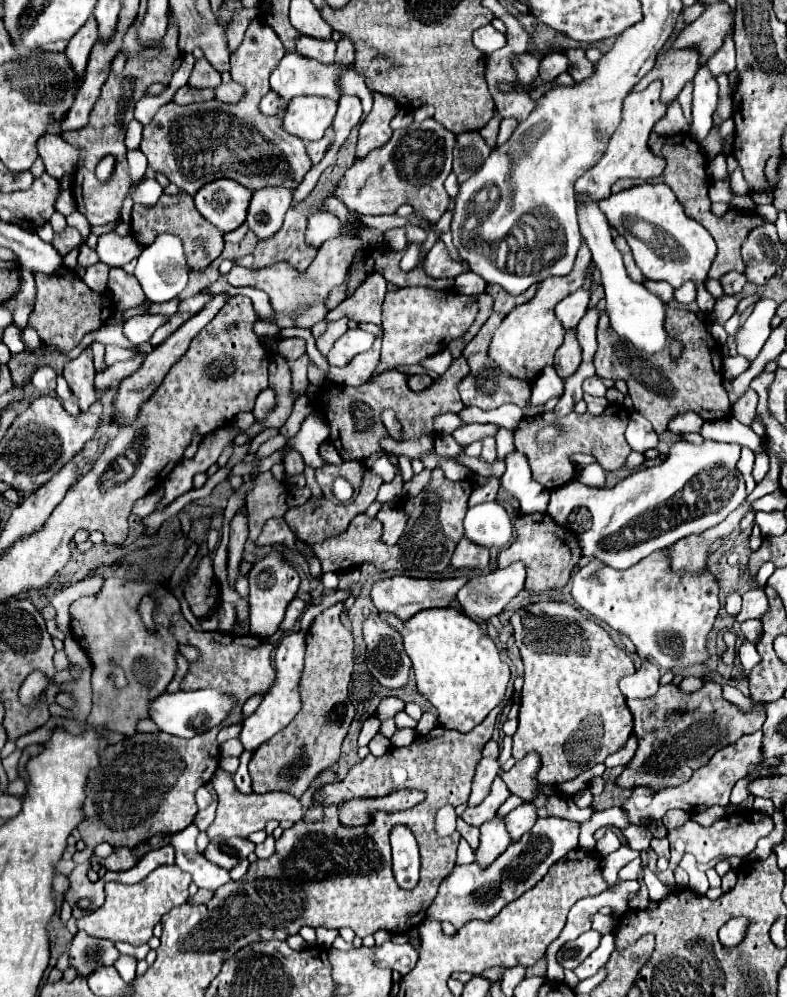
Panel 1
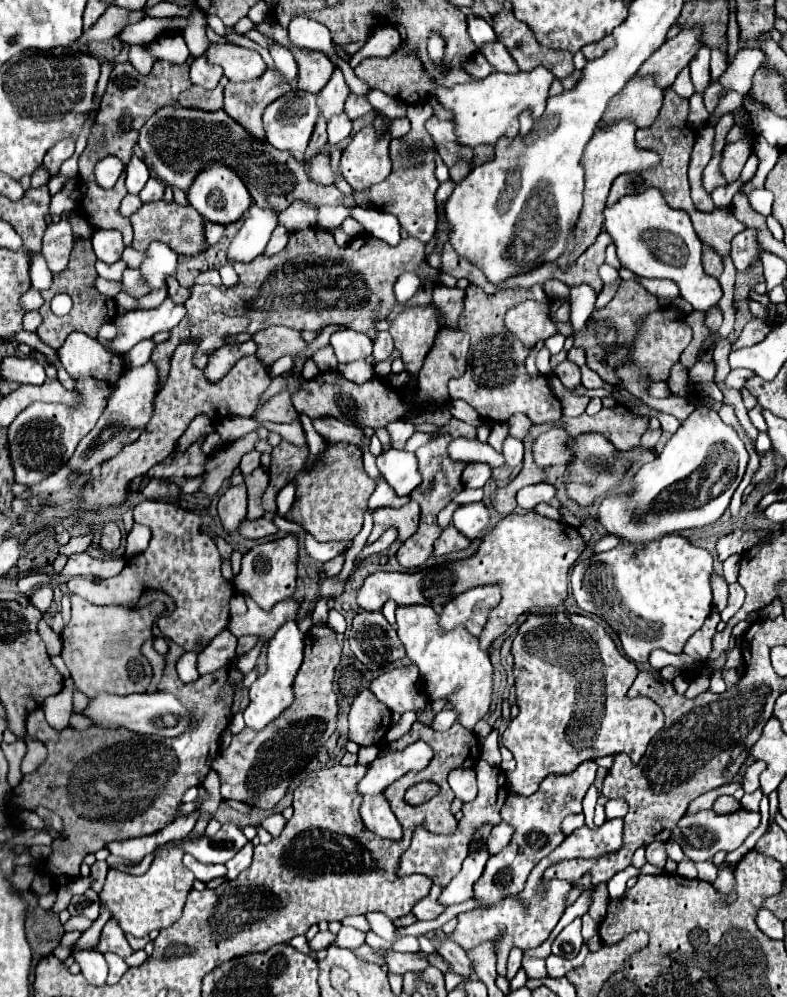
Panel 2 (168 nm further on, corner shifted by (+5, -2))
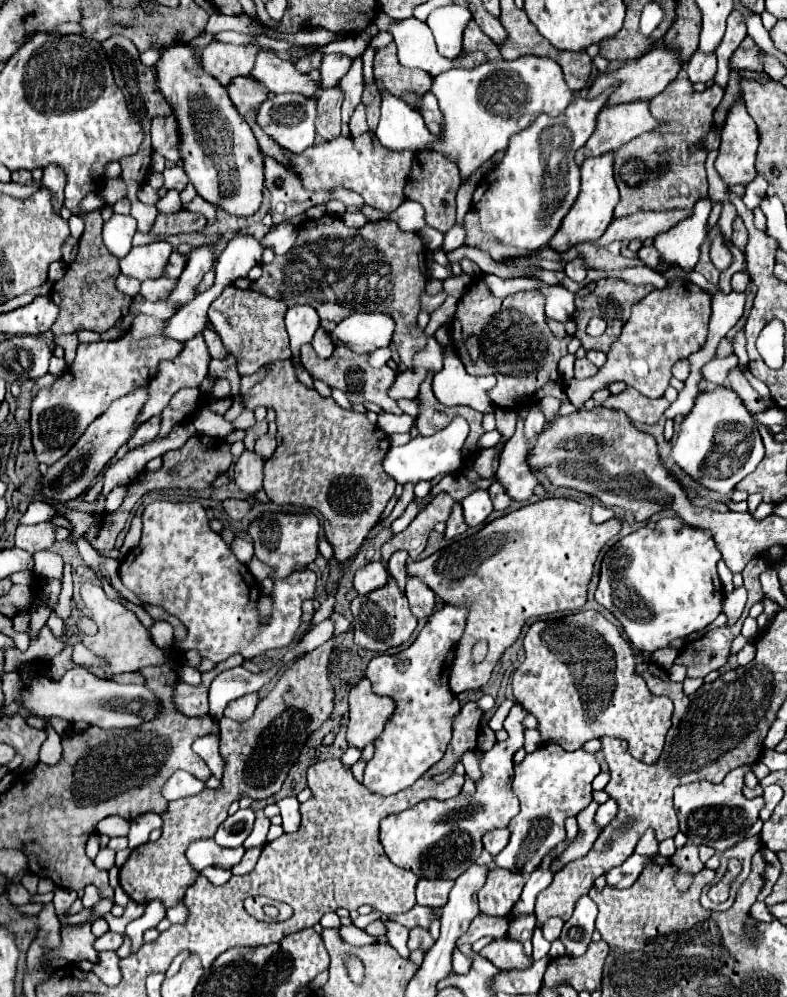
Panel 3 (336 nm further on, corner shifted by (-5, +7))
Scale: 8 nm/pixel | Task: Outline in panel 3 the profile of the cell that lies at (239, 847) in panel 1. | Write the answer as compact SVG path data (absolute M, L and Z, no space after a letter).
M238 809L230 815L216 831L214 839L222 847L240 847L246 837L250 835L254 825L254 811L252 809Z

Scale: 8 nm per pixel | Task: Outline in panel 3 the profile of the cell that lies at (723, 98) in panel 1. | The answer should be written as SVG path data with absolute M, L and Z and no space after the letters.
M686 71L680 75L650 101L652 115L660 119L664 125L656 127L656 131L644 133L630 143L622 145L614 151L614 179L620 189L620 203L614 209L614 217L632 215L636 211L668 211L668 209L686 209L694 207L698 199L706 197L706 153L698 151L696 155L688 155L688 145L700 141L714 125L714 109L722 101L724 89L718 85L708 87L702 93L692 89Z

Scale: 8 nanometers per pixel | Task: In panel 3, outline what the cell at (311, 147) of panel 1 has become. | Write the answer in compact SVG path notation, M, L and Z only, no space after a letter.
M326 87L318 99L318 117L316 133L326 141L332 141L340 135L340 105L342 105L340 87Z

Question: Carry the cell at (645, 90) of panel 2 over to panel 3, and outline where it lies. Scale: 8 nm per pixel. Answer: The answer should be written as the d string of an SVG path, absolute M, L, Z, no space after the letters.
M632 101L608 107L598 115L592 139L588 139L588 143L584 143L584 147L576 151L576 163L580 165L588 157L616 151L630 139L652 131L658 125L660 123L652 117L648 109L648 101Z

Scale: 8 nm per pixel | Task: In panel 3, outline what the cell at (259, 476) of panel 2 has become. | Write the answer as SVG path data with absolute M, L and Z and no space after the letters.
M266 433L266 435L262 435L260 439L256 439L256 453L260 453L264 459L270 459L272 457L272 453L274 453L274 449L276 449L276 441Z

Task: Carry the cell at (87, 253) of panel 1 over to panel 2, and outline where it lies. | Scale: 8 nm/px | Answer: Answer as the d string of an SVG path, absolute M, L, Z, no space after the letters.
M118 260L116 264L104 264L104 262L96 262L96 272L98 276L106 278L106 280L120 280L122 272L126 270L126 264L122 260Z

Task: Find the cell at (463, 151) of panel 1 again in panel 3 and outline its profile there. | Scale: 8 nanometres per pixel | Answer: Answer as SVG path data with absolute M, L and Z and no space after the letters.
M432 93L424 95L420 115L424 117L424 123L426 123L426 127L428 127L430 133L438 133L438 131L440 131L442 113L440 113L440 109L438 109L438 101L436 101L436 97L434 97Z

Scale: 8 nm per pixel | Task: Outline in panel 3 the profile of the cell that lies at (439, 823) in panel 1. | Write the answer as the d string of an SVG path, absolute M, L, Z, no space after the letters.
M466 751L464 757L462 757L462 765L464 765L466 773L468 773L474 781L478 781L478 777L480 777L480 767L478 767L476 751Z

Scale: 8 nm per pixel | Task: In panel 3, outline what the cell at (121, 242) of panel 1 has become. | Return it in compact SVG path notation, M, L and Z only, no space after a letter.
M112 215L104 223L104 245L112 255L122 259L132 249L134 233L136 233L136 219L132 215Z

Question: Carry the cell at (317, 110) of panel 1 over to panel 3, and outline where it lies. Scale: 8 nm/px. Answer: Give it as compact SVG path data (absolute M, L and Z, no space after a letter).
M272 95L270 99L266 99L260 107L258 107L258 115L256 121L260 123L260 127L264 129L264 133L276 141L280 147L284 147L286 151L292 153L302 153L304 149L308 149L310 145L314 145L314 121L316 121L316 99L306 99L302 95Z

